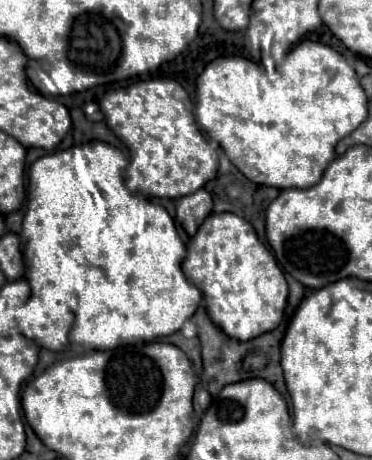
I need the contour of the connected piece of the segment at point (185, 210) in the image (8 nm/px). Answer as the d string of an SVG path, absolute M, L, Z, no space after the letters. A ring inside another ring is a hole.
M198 189L192 195L180 197L176 201L176 219L182 223L186 233L192 237L202 225L202 219L212 213L212 197L206 189Z

